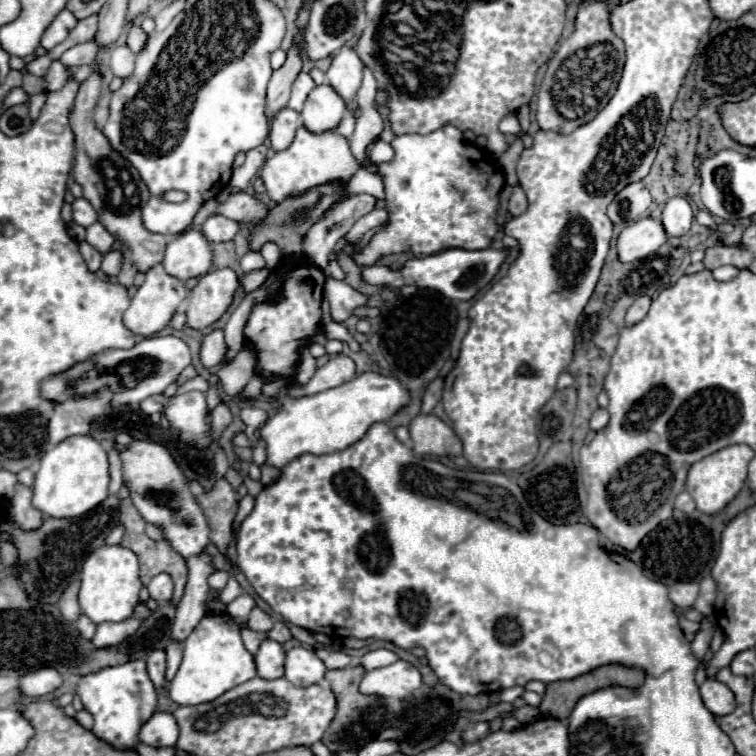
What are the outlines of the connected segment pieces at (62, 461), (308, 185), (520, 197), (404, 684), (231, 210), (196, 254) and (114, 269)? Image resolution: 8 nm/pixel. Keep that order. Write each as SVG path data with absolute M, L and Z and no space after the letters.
M71 436L53 446L35 472L33 508L51 518L77 518L99 506L107 498L109 462L107 450L93 436Z
M301 126L295 134L293 144L287 150L275 152L271 158L267 158L261 170L261 178L265 182L269 198L273 202L281 202L289 196L299 196L305 190L311 190L315 186L323 186L323 184L343 186L355 176L357 170L359 170L359 162L355 160L349 148L349 140L345 136L337 134L337 130L331 130L325 134L313 134Z
M511 186L511 198L509 198L509 214L511 216L519 216L527 210L527 196L525 192L521 190L521 186Z
M397 660L395 664L365 672L359 684L359 690L361 694L367 694L367 696L403 700L421 686L423 686L423 680L419 670L405 660Z
M237 192L237 194L231 194L227 202L221 202L221 204L215 200L205 202L197 212L193 224L203 224L211 214L223 214L239 224L245 222L245 224L257 226L263 222L263 218L269 214L271 208L273 208L271 202L265 204L257 196L251 196L247 192Z
M187 230L177 234L175 240L167 244L163 266L167 274L179 280L189 280L207 274L211 268L211 258L213 252L207 238L197 230Z
M111 250L103 256L103 264L101 264L101 270L109 276L117 276L119 270L121 270L121 260L123 260L123 254L119 250Z

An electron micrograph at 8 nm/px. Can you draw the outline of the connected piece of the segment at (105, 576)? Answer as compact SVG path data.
M103 544L95 552L91 552L91 556L83 564L79 606L83 614L87 614L95 624L121 622L133 614L141 586L143 584L139 580L139 562L135 552L123 548L121 544Z

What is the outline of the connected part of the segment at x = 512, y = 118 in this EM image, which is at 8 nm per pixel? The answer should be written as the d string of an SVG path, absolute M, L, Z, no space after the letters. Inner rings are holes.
M515 113L506 115L499 123L499 130L505 134L517 134L521 132L521 127Z

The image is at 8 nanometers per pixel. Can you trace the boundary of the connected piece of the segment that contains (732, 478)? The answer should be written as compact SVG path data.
M733 444L727 448L721 448L719 452L713 452L711 456L705 456L703 460L695 462L689 468L687 474L687 492L693 496L697 510L703 514L717 514L723 510L743 488L747 478L747 464L755 456L755 452L747 444Z

